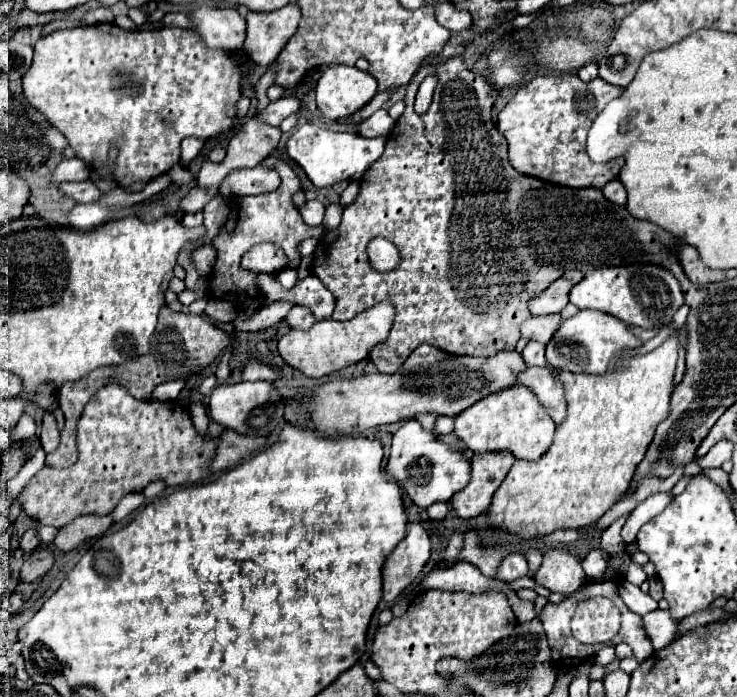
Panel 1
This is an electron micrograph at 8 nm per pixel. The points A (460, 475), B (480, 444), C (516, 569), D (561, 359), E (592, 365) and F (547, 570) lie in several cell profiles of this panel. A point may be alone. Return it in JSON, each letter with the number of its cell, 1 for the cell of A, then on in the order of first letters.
{"A":1,"B":2,"C":3,"D":4,"E":4,"F":5}

